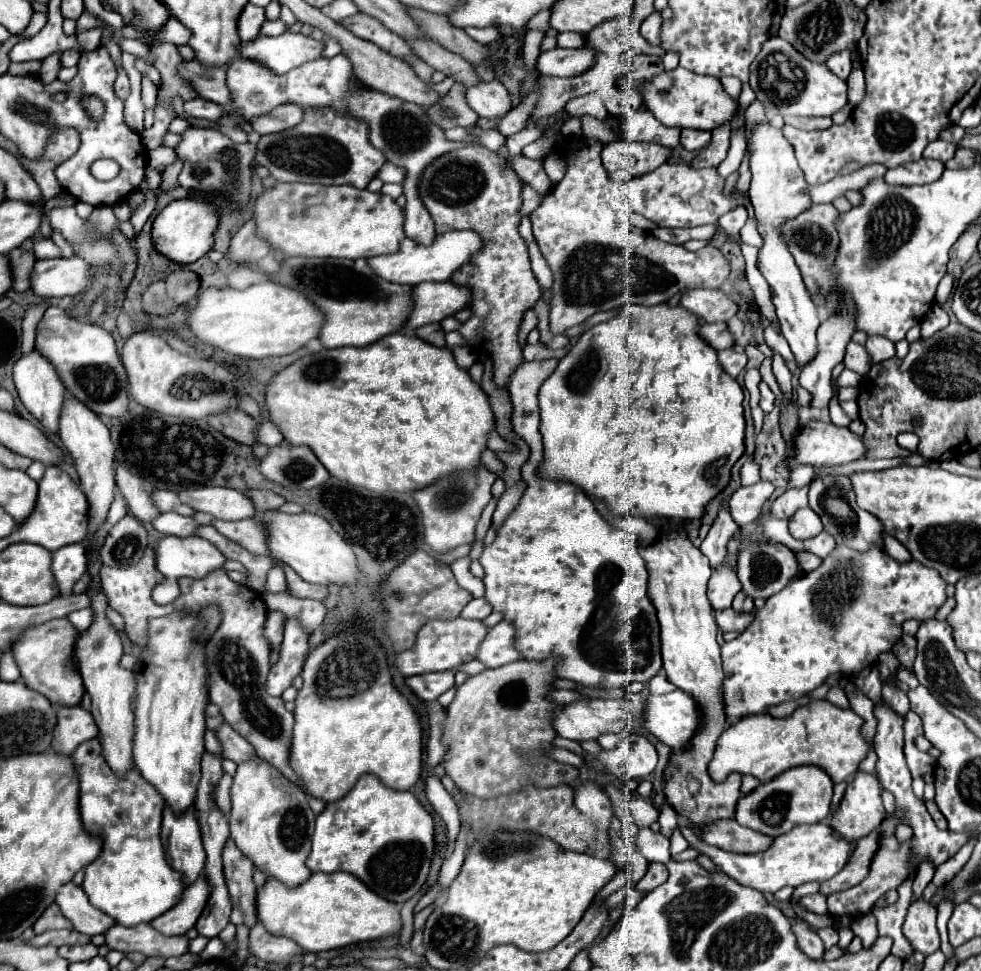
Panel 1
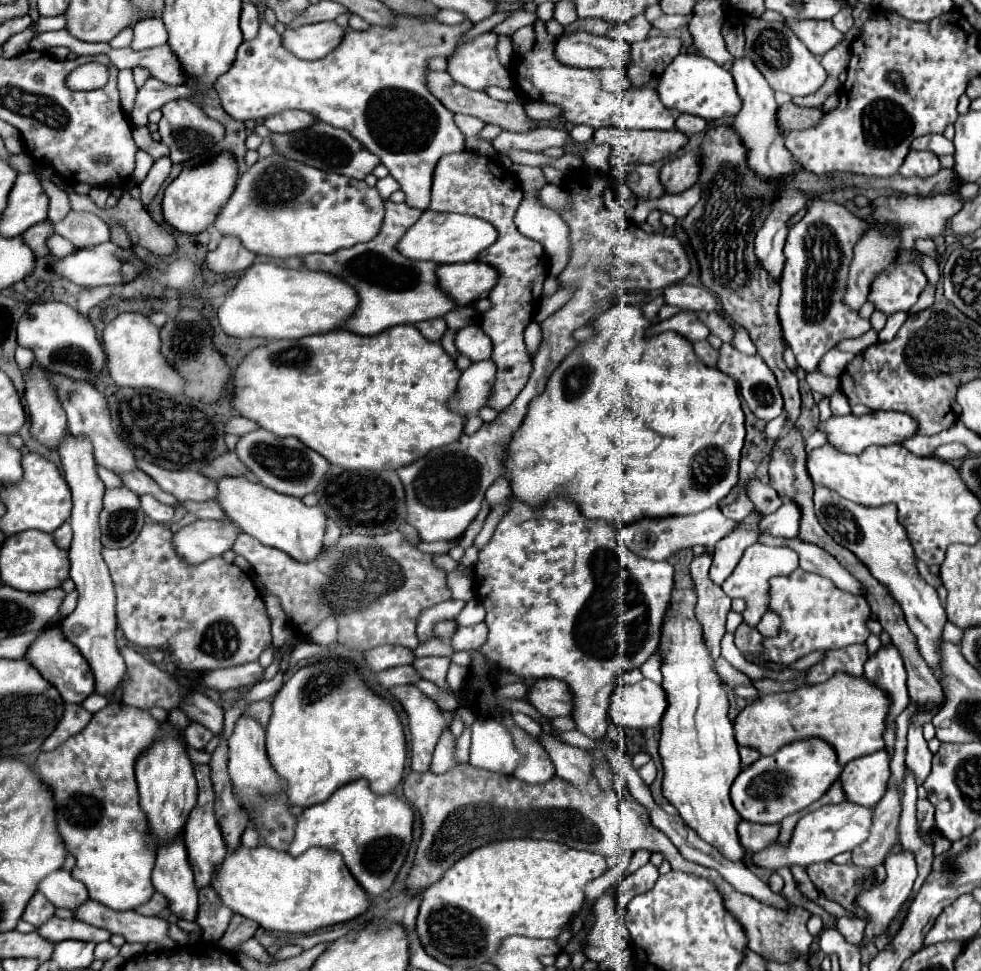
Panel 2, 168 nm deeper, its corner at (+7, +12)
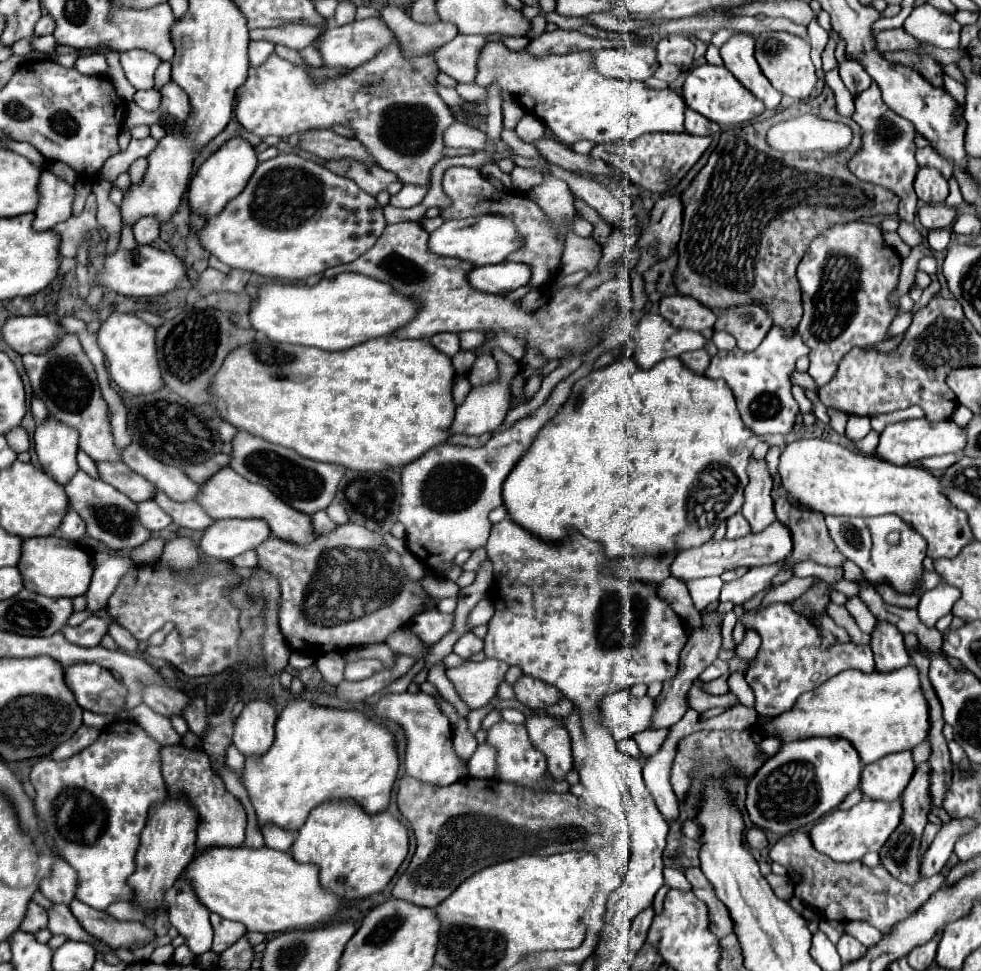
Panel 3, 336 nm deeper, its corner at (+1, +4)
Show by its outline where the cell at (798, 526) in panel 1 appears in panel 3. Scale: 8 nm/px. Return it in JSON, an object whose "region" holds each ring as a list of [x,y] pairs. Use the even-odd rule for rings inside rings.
{"region":[[[777,520],[773,524],[769,524],[763,532],[759,534],[749,534],[737,540],[721,540],[721,542],[709,542],[703,544],[701,548],[691,548],[681,552],[675,562],[671,564],[671,576],[687,582],[693,578],[705,578],[705,576],[721,576],[725,570],[733,570],[737,566],[763,566],[763,564],[773,564],[779,560],[785,560],[789,556],[789,552],[793,550],[793,542],[789,532],[785,532],[785,528],[781,528],[781,524],[777,524]]]}

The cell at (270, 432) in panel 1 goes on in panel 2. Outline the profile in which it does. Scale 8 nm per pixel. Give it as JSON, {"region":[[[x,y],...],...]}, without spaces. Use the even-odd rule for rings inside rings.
{"region":[[[235,416],[225,424],[225,432],[227,434],[235,434],[235,436],[243,436],[243,434],[255,430],[255,428],[257,428],[257,424],[247,420],[247,418],[243,418],[243,416]]]}

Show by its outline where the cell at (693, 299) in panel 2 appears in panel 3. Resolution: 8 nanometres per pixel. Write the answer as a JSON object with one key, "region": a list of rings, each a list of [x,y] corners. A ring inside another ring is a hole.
{"region":[[[665,296],[659,302],[659,314],[669,320],[673,326],[687,328],[687,330],[697,330],[703,332],[707,328],[713,328],[717,314],[701,304],[699,300],[693,300],[691,296]]]}

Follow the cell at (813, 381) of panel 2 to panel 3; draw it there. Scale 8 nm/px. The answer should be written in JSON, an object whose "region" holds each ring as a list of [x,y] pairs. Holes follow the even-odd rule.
{"region":[[[795,370],[795,374],[793,374],[793,384],[799,384],[799,386],[803,386],[803,388],[807,388],[807,390],[815,390],[815,388],[817,388],[815,380],[813,380],[807,372],[797,372],[797,370]]]}

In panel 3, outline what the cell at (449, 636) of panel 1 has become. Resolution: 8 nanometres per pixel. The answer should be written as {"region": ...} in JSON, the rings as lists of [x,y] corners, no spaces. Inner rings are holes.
{"region":[[[357,660],[353,664],[345,666],[345,680],[365,680],[369,676],[373,676],[373,672],[383,670],[383,662],[381,660]]]}

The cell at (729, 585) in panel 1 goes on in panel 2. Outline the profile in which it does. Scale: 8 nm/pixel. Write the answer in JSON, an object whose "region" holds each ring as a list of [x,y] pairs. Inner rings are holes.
{"region":[[[753,510],[745,520],[741,520],[731,533],[723,536],[715,546],[715,558],[709,570],[709,576],[715,584],[723,584],[723,580],[735,570],[737,562],[743,556],[743,550],[758,541],[759,514]]]}

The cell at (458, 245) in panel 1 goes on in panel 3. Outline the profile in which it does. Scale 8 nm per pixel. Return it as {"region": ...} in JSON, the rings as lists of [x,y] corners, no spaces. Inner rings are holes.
{"region":[[[481,216],[481,218],[465,218],[465,220],[449,220],[429,234],[429,252],[437,256],[451,256],[473,266],[487,266],[503,262],[511,252],[521,246],[521,240],[515,232],[515,226],[505,216]]]}

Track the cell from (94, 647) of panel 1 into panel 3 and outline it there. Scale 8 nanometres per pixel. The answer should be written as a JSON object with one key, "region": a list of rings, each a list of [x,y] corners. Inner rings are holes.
{"region":[[[89,616],[85,622],[81,622],[79,626],[71,628],[71,626],[65,626],[63,628],[63,636],[77,644],[77,646],[83,646],[83,648],[93,648],[93,646],[99,646],[103,636],[109,632],[109,624],[113,620],[107,618],[107,616]]]}

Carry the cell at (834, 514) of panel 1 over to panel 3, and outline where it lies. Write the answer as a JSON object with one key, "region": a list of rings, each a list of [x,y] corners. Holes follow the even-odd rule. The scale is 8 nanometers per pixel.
{"region":[[[825,516],[831,540],[839,548],[839,552],[855,562],[861,568],[861,574],[867,582],[871,584],[885,584],[885,580],[893,586],[895,592],[899,594],[915,594],[917,580],[923,574],[923,558],[925,558],[925,538],[909,524],[905,524],[899,516],[875,516],[875,518],[851,518],[851,516]],[[891,532],[899,534],[897,544],[889,544],[887,536]]]}

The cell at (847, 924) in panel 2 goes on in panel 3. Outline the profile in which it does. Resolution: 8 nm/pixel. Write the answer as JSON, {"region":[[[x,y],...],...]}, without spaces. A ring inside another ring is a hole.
{"region":[[[847,922],[845,934],[857,938],[865,948],[873,948],[873,944],[877,944],[877,940],[881,940],[881,932],[867,922]]]}

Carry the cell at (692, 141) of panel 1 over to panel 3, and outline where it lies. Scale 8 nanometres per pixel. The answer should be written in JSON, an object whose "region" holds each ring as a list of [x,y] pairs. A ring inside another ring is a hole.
{"region":[[[687,110],[685,112],[685,130],[689,134],[693,134],[693,136],[713,136],[713,134],[717,134],[721,130],[721,126],[707,120],[705,116],[701,116],[697,112]]]}

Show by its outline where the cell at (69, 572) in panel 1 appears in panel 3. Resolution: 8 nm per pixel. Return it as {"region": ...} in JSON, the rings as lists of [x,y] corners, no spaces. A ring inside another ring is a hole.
{"region":[[[69,510],[67,516],[63,518],[61,528],[57,528],[54,535],[58,538],[65,538],[69,542],[79,542],[85,536],[85,522],[81,520],[81,516],[77,512]]]}

